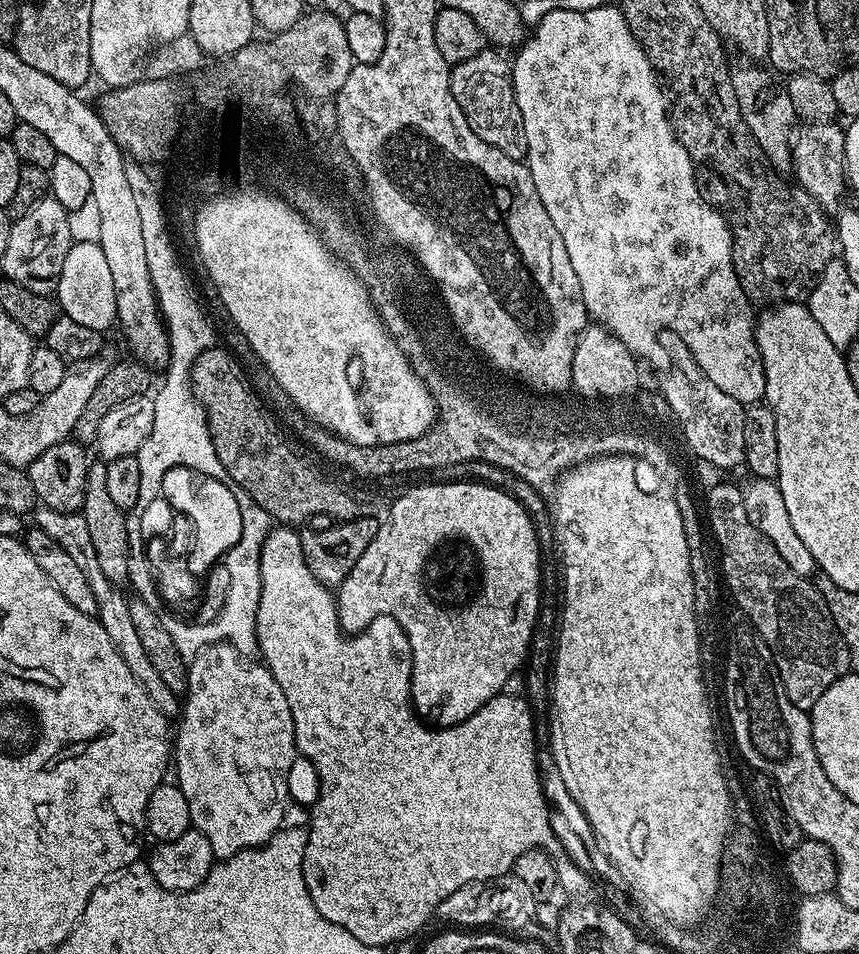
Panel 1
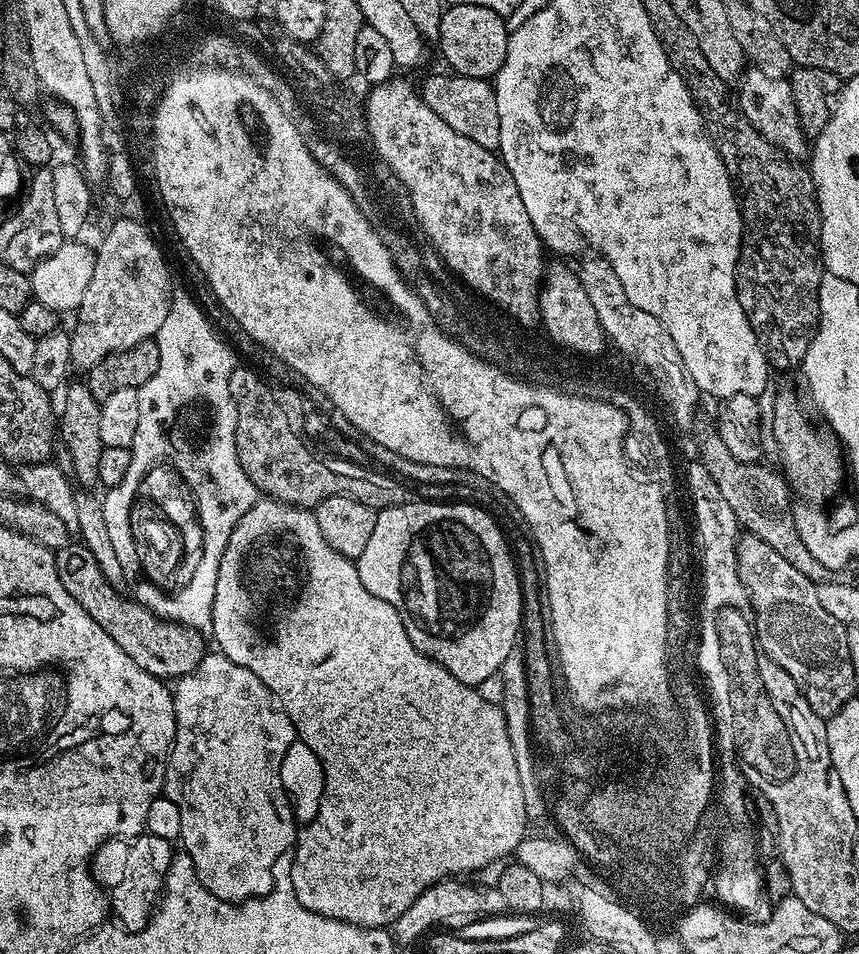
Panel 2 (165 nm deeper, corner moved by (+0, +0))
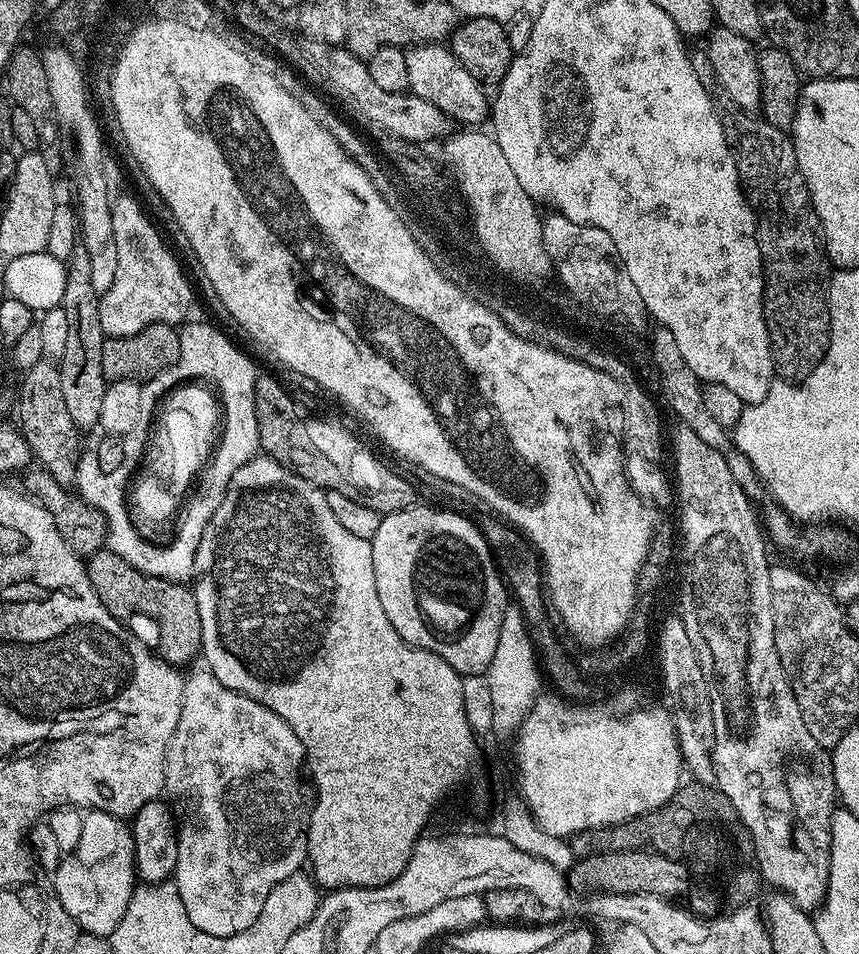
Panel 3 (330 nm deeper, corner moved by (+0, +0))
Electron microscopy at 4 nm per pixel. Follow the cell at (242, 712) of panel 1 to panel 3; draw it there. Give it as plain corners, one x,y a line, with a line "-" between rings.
207,670
196,672
184,681
184,697
182,698
182,710
180,721
174,730
174,734
168,743
166,750
166,762
164,763
164,791
167,803
170,805
176,817
176,841
178,842
178,862
174,873
174,883
178,894
182,898
182,906
186,906
186,914
198,930
202,930
211,936
233,936
239,932
245,932
262,914
262,905
266,898
270,898
270,890
278,882
282,882
290,874
301,871
308,855
308,817
309,809
304,808
304,796
300,793
300,764
305,763
304,744
290,730
290,726
274,710
254,702
254,698
238,694

